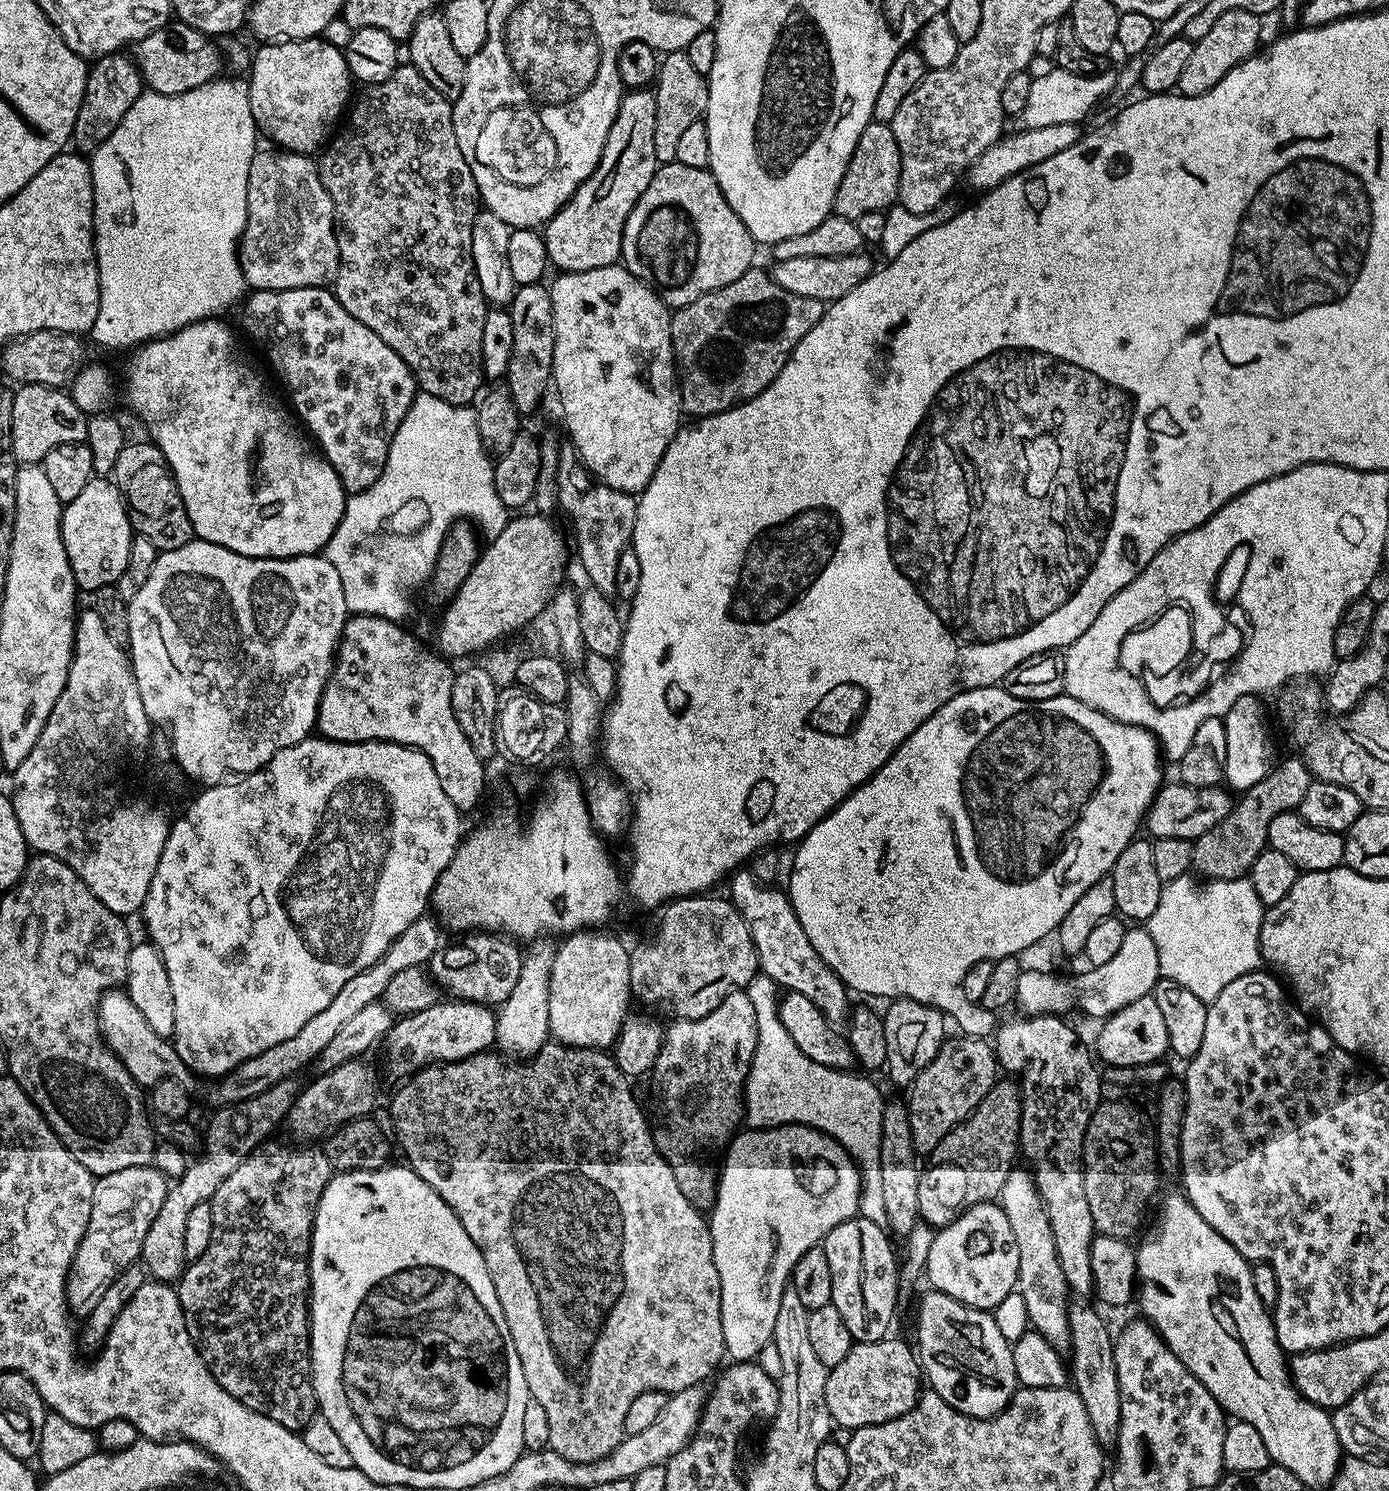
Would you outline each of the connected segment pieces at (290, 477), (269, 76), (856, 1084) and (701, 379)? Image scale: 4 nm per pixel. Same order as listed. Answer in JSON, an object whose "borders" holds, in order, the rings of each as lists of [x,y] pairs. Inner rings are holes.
{"borders":[[[[223,319],[199,320],[196,324],[187,324],[186,327],[176,332],[169,332],[158,340],[149,340],[148,343],[139,345],[129,355],[133,356],[129,358],[128,369],[124,372],[124,388],[128,391],[128,404],[132,407],[133,414],[140,416],[141,422],[148,427],[148,432],[152,435],[149,436],[151,443],[156,444],[162,450],[172,471],[172,477],[176,479],[176,485],[182,494],[182,502],[186,506],[186,514],[192,523],[192,531],[199,539],[214,542],[226,550],[234,550],[243,556],[269,556],[275,560],[319,553],[330,542],[344,513],[346,493],[342,482],[334,466],[330,466],[330,462],[324,459],[323,455],[310,443],[309,437],[302,431],[293,413],[285,405],[285,409],[280,405],[279,398],[268,389],[267,382],[248,365],[248,360],[240,353],[231,330],[220,320]]],[[[324,38],[281,40],[278,44],[264,44],[251,57],[251,72],[252,76],[247,77],[250,114],[254,114],[257,129],[263,135],[265,132],[276,143],[273,145],[277,149],[286,152],[315,153],[333,135],[334,129],[341,123],[350,104],[348,91],[354,87],[352,74],[348,70],[343,51],[339,47],[335,48],[334,45],[327,44]]],[[[758,974],[747,986],[747,994],[750,1002],[754,1006],[754,1014],[758,1014],[758,1042],[754,1050],[754,1058],[752,1065],[748,1071],[748,1080],[744,1084],[744,1114],[747,1123],[752,1126],[775,1126],[777,1124],[806,1124],[809,1128],[816,1128],[820,1132],[825,1132],[830,1138],[834,1138],[840,1145],[851,1154],[853,1160],[856,1161],[860,1169],[860,1211],[859,1215],[866,1217],[870,1222],[886,1225],[886,1205],[882,1195],[882,1170],[878,1162],[878,1154],[880,1153],[880,1143],[882,1142],[882,1110],[884,1109],[885,1097],[880,1097],[880,1092],[871,1084],[869,1077],[864,1074],[860,1076],[851,1076],[853,1073],[848,1070],[838,1068],[827,1068],[818,1062],[814,1062],[810,1058],[806,1058],[806,1054],[802,1054],[802,1050],[798,1050],[798,1046],[794,1046],[794,1038],[790,1038],[790,1034],[786,1034],[786,1026],[782,1026],[782,1018],[780,1017],[780,1002],[778,999],[778,985],[773,982],[769,976]]],[[[749,268],[742,278],[730,282],[730,286],[710,290],[710,294],[702,294],[698,302],[690,302],[671,313],[670,338],[680,385],[680,406],[687,415],[688,412],[692,415],[689,417],[713,416],[762,394],[762,390],[778,378],[794,346],[798,346],[798,342],[802,342],[822,318],[825,301],[791,293],[773,280],[767,271],[759,272],[758,268]]]]}

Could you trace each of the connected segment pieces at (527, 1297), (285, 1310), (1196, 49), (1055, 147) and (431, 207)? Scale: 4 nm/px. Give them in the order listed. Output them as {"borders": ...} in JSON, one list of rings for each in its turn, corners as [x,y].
{"borders":[[[[549,1042],[544,1044],[542,1050],[538,1050],[535,1056],[525,1059],[523,1062],[506,1062],[503,1055],[489,1050],[458,1062],[430,1064],[428,1067],[421,1068],[420,1071],[413,1072],[411,1076],[407,1077],[397,1087],[401,1088],[392,1096],[392,1128],[396,1131],[397,1140],[395,1140],[395,1143],[398,1148],[398,1143],[400,1143],[400,1148],[404,1151],[405,1158],[408,1159],[405,1160],[407,1167],[416,1172],[418,1178],[422,1178],[426,1182],[426,1186],[433,1188],[446,1202],[446,1206],[450,1206],[450,1210],[454,1210],[454,1214],[458,1214],[458,1222],[462,1222],[462,1230],[466,1230],[466,1234],[470,1234],[470,1238],[474,1238],[474,1246],[478,1246],[478,1250],[482,1250],[482,1258],[486,1262],[486,1270],[490,1270],[490,1278],[494,1282],[494,1290],[498,1294],[498,1302],[502,1302],[502,1314],[506,1314],[506,1326],[510,1326],[510,1338],[514,1342],[514,1350],[518,1350],[518,1362],[522,1362],[522,1374],[526,1378],[529,1397],[537,1400],[545,1408],[546,1418],[550,1422],[548,1448],[551,1451],[562,1454],[562,1458],[566,1458],[575,1464],[594,1462],[598,1458],[606,1458],[614,1450],[614,1446],[618,1446],[624,1441],[626,1410],[630,1410],[630,1402],[634,1402],[634,1398],[638,1398],[638,1394],[646,1394],[650,1390],[671,1394],[703,1385],[705,1383],[703,1380],[708,1375],[711,1377],[726,1360],[724,1339],[722,1338],[720,1279],[718,1278],[718,1266],[714,1266],[712,1230],[709,1221],[706,1219],[705,1213],[693,1206],[686,1198],[686,1194],[682,1194],[682,1190],[678,1190],[678,1182],[672,1165],[664,1159],[664,1155],[657,1148],[653,1129],[648,1129],[648,1120],[644,1117],[644,1112],[640,1109],[640,1104],[636,1101],[636,1096],[632,1093],[632,1088],[628,1084],[631,1084],[629,1077],[624,1075],[623,1070],[619,1068],[615,1059],[607,1051],[599,1048],[571,1048],[565,1044]]],[[[276,1138],[257,1146],[241,1164],[214,1190],[211,1198],[212,1213],[214,1214],[214,1230],[210,1234],[210,1246],[206,1246],[206,1254],[202,1258],[191,1261],[184,1269],[184,1275],[178,1281],[176,1297],[180,1300],[182,1314],[186,1318],[186,1330],[202,1358],[202,1362],[210,1370],[210,1374],[242,1406],[278,1422],[278,1426],[286,1426],[286,1430],[299,1433],[311,1420],[318,1415],[316,1391],[312,1385],[312,1342],[310,1339],[310,1285],[308,1283],[308,1251],[312,1245],[312,1219],[316,1213],[316,1203],[324,1187],[332,1181],[334,1170],[326,1158],[323,1147],[297,1146],[279,1144]]],[[[1226,10],[1218,22],[1202,38],[1194,41],[1190,50],[1190,59],[1186,61],[1186,67],[1182,69],[1182,75],[1178,77],[1176,88],[1181,96],[1197,96],[1206,94],[1206,90],[1216,90],[1218,82],[1234,70],[1242,62],[1246,62],[1255,56],[1261,47],[1260,41],[1261,17],[1254,15],[1250,10]]],[[[1058,122],[1058,126],[1038,126],[1019,131],[1013,136],[1001,135],[1000,139],[990,145],[969,166],[966,180],[977,188],[977,193],[989,192],[991,188],[996,188],[1002,182],[1006,182],[1006,178],[1024,172],[1030,166],[1038,166],[1038,162],[1048,162],[1050,158],[1054,158],[1054,154],[1058,154],[1062,150],[1070,150],[1070,146],[1074,146],[1074,142],[1078,142],[1082,135],[1081,125],[1070,122]]],[[[408,62],[397,66],[390,78],[377,84],[369,84],[363,91],[357,100],[355,97],[342,127],[327,141],[316,160],[322,186],[326,186],[326,194],[330,194],[336,223],[336,241],[340,255],[340,264],[336,267],[334,277],[336,301],[344,307],[346,314],[358,318],[362,326],[370,326],[370,330],[374,330],[374,334],[378,334],[378,338],[382,338],[382,342],[386,342],[386,346],[390,346],[390,350],[394,350],[394,354],[398,354],[398,358],[406,362],[420,392],[442,398],[451,404],[471,405],[477,399],[481,391],[480,384],[484,380],[482,326],[486,326],[486,314],[490,305],[482,294],[482,286],[478,286],[478,274],[474,270],[474,258],[470,250],[470,234],[478,211],[478,193],[474,174],[470,174],[470,166],[462,150],[458,150],[458,138],[454,134],[452,121],[452,104],[442,94],[438,94],[438,90],[434,90],[434,86],[430,86],[430,82],[426,82],[426,78],[422,78],[422,74],[418,74],[418,70]]]]}

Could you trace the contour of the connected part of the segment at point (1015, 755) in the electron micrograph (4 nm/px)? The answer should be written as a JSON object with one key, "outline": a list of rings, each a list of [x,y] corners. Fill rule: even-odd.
{"outline":[[[1003,686],[975,688],[969,692],[958,694],[954,698],[950,698],[950,702],[946,702],[946,706],[942,706],[934,715],[926,718],[926,722],[922,722],[922,726],[918,726],[918,730],[914,730],[914,734],[910,734],[910,738],[906,738],[906,742],[902,742],[902,746],[898,746],[896,753],[865,784],[854,789],[831,814],[821,818],[804,835],[803,840],[799,841],[798,847],[795,849],[794,870],[790,874],[790,882],[786,886],[788,898],[794,906],[794,914],[798,914],[798,922],[802,922],[802,930],[806,930],[806,938],[810,938],[810,946],[814,946],[814,950],[818,950],[822,962],[826,962],[826,966],[830,966],[830,970],[834,970],[834,974],[838,974],[838,978],[844,983],[845,988],[853,993],[861,992],[864,996],[885,996],[885,1001],[888,1002],[893,1000],[913,1000],[914,1002],[929,1004],[939,1012],[943,1012],[945,1017],[948,1017],[951,1021],[953,1019],[959,1028],[957,1031],[961,1035],[989,1039],[995,1035],[998,1027],[998,1016],[997,1013],[982,1007],[979,1001],[974,1001],[963,993],[960,980],[966,978],[966,970],[970,970],[970,966],[974,966],[978,962],[986,962],[987,960],[995,962],[1002,959],[1003,956],[1019,957],[1020,952],[1026,951],[1031,944],[1038,943],[1043,936],[1051,937],[1059,928],[1062,918],[1066,918],[1070,906],[1074,906],[1074,902],[1078,902],[1078,898],[1082,898],[1082,894],[1086,894],[1086,890],[1090,890],[1090,886],[1094,886],[1094,882],[1105,879],[1111,873],[1114,862],[1118,862],[1118,854],[1122,854],[1122,850],[1126,850],[1126,846],[1131,840],[1137,839],[1139,832],[1136,831],[1139,828],[1141,831],[1148,815],[1148,808],[1152,804],[1152,799],[1156,797],[1157,792],[1162,787],[1160,760],[1162,761],[1162,749],[1156,737],[1146,731],[1145,728],[1111,720],[1106,714],[1086,706],[1086,702],[1078,702],[1067,694],[1046,698],[1045,700],[1023,700],[1022,698],[1014,698],[1014,694],[1007,692]]]}

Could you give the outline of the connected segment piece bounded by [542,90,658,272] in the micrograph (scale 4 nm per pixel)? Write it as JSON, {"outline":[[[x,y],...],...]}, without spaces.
{"outline":[[[628,90],[620,99],[618,114],[614,118],[614,126],[610,126],[610,134],[606,146],[602,150],[602,158],[598,166],[578,186],[576,193],[567,200],[543,225],[542,235],[548,251],[548,259],[553,269],[560,272],[588,272],[591,268],[605,268],[620,260],[622,234],[626,226],[626,218],[630,218],[630,210],[642,198],[642,190],[650,186],[650,178],[654,178],[658,167],[654,154],[654,114],[656,113],[656,97],[648,90]]]}

